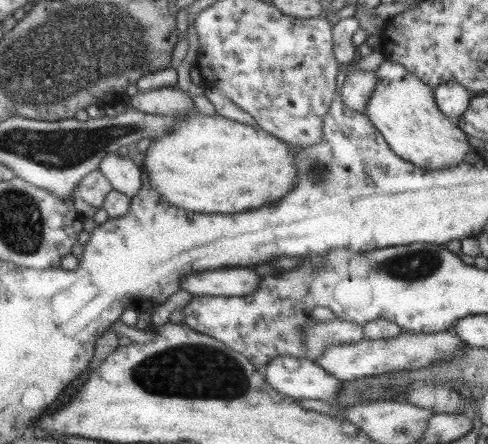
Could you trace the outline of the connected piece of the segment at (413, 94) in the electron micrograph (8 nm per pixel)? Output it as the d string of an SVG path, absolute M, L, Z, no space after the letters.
M386 59L376 69L376 75L377 82L368 100L365 114L370 118L374 127L384 136L390 149L398 157L413 163L420 169L448 169L460 165L471 150L468 136L460 129L459 125L450 123L448 116L440 111L435 100L434 88L431 88L414 74L410 74L403 65Z

